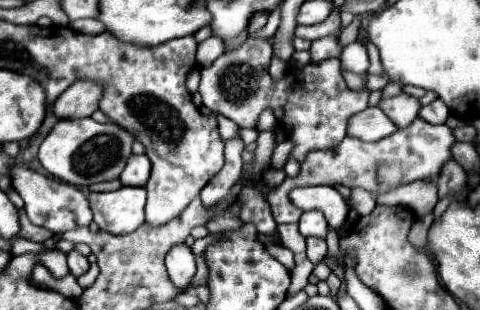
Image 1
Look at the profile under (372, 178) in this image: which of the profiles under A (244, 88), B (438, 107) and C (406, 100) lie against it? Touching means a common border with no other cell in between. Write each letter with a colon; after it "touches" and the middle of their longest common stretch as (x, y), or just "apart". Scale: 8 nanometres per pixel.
A: touches (324, 148)
B: touches (430, 122)
C: touches (409, 124)

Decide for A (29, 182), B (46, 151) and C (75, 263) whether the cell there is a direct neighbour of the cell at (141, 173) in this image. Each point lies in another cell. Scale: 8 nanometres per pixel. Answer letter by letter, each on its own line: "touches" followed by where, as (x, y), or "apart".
A: apart
B: touches (124, 166)
C: apart

